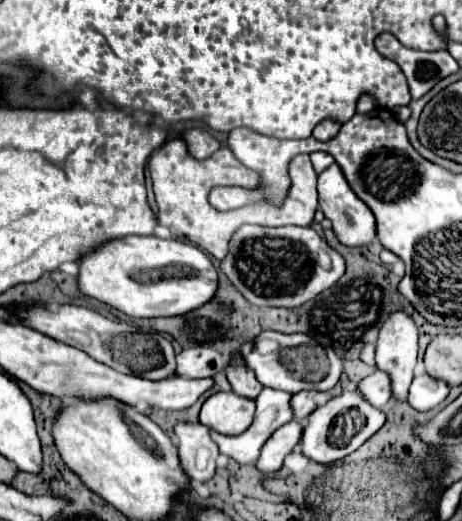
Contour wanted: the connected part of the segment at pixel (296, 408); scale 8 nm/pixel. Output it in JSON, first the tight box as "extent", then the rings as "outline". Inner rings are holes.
{"extent":[291,391,317,421],"outline":[[[299,391],[299,393],[293,395],[291,407],[293,407],[293,413],[295,413],[297,421],[303,421],[305,417],[309,417],[317,409],[317,403],[315,403],[313,395],[315,395],[315,391]]]}

